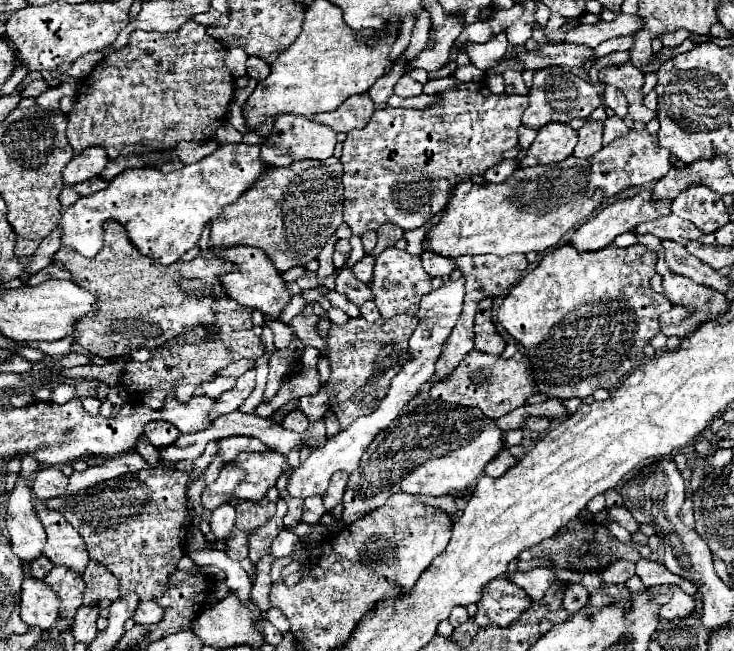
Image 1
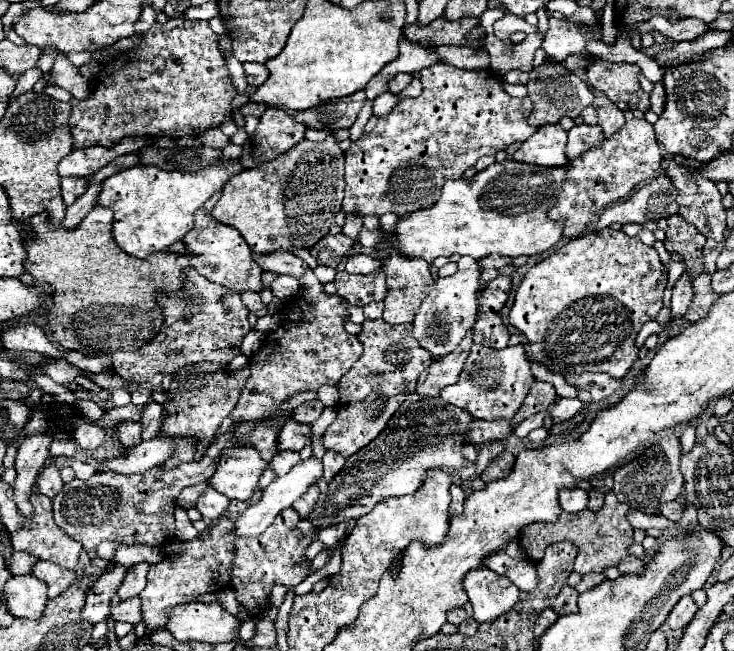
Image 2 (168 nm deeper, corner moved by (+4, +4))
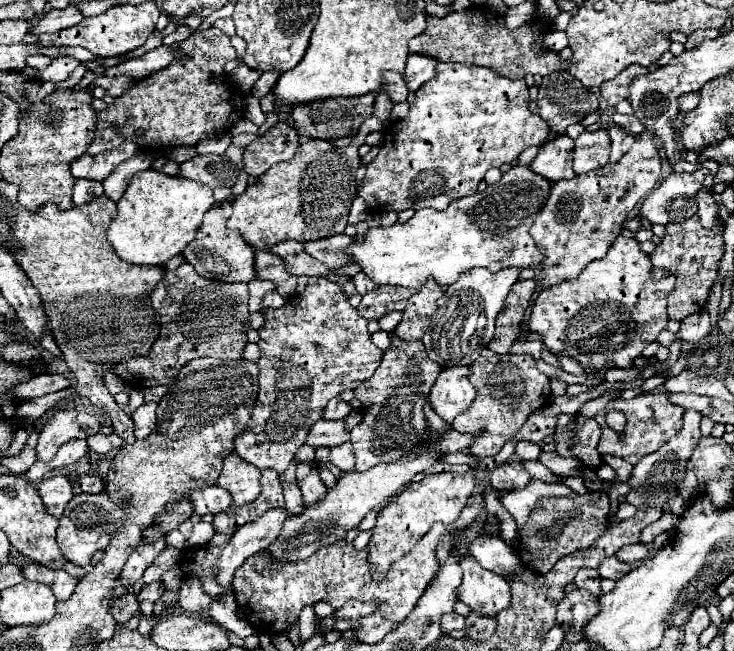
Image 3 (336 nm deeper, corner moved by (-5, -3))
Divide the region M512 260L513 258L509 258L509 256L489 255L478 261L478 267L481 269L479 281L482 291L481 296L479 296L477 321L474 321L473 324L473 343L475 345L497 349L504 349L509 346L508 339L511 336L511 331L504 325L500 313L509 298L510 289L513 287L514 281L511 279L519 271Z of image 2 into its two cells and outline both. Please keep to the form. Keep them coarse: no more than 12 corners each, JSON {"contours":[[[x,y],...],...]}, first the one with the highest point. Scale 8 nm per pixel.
{"contours":[[[489,255],[478,261],[480,288],[498,276],[513,278],[513,258]],[[514,281],[488,282],[479,296],[473,343],[509,346],[511,331],[500,313]]]}

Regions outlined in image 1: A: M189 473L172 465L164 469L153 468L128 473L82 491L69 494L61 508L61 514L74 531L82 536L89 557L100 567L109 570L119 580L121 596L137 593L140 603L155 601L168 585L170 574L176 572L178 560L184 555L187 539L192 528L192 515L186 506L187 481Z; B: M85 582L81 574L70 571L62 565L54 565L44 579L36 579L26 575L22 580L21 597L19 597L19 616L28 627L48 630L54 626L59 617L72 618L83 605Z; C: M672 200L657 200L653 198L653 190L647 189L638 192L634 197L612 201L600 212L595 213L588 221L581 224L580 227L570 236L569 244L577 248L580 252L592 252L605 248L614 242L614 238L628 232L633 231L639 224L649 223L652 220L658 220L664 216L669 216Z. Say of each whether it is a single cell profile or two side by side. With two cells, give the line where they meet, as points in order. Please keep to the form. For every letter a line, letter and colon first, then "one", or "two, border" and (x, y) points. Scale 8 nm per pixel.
A: one
B: two, border (43, 581), (51, 587), (59, 600), (57, 608), (59, 616)
C: one

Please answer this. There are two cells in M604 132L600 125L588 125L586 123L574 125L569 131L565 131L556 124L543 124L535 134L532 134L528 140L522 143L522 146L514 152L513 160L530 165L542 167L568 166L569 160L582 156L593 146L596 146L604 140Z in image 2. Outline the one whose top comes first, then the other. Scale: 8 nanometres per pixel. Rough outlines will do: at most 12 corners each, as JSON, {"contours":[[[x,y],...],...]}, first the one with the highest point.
{"contours":[[[543,124],[513,160],[542,167],[568,166],[567,131]],[[600,125],[567,131],[566,156],[573,160],[604,140]]]}

